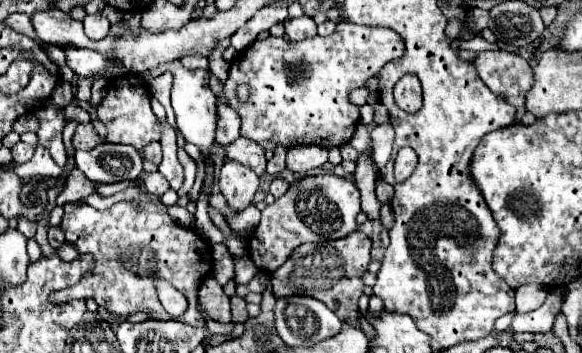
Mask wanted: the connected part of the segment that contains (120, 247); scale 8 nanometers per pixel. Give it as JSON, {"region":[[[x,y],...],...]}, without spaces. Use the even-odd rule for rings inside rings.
{"region":[[[128,201],[114,203],[110,209],[98,211],[86,203],[66,203],[64,217],[60,227],[66,233],[66,241],[74,243],[80,253],[92,253],[96,267],[92,273],[86,273],[78,285],[70,287],[70,299],[88,299],[92,297],[98,305],[106,307],[112,315],[124,319],[134,313],[146,313],[152,319],[170,321],[170,317],[154,285],[154,279],[164,279],[188,299],[188,309],[176,321],[206,327],[206,319],[196,309],[196,291],[200,289],[204,277],[212,271],[210,247],[198,231],[176,225],[158,203],[138,207]]]}

